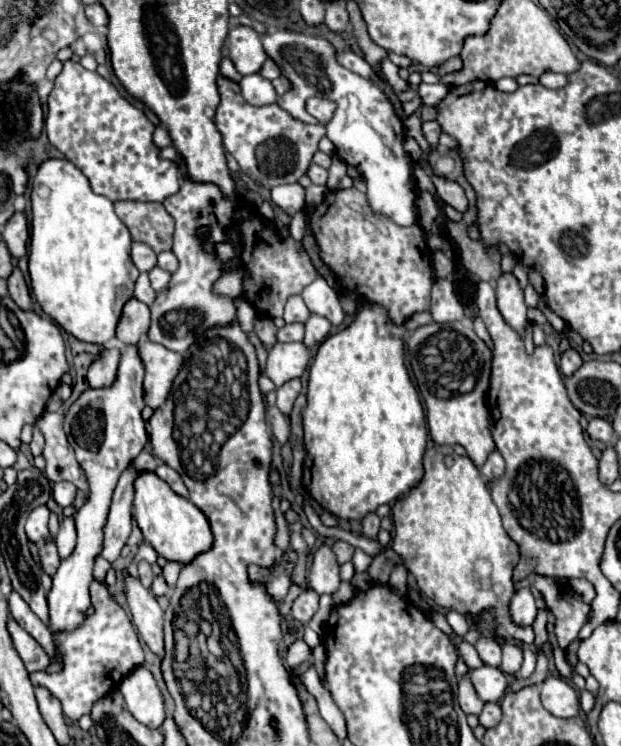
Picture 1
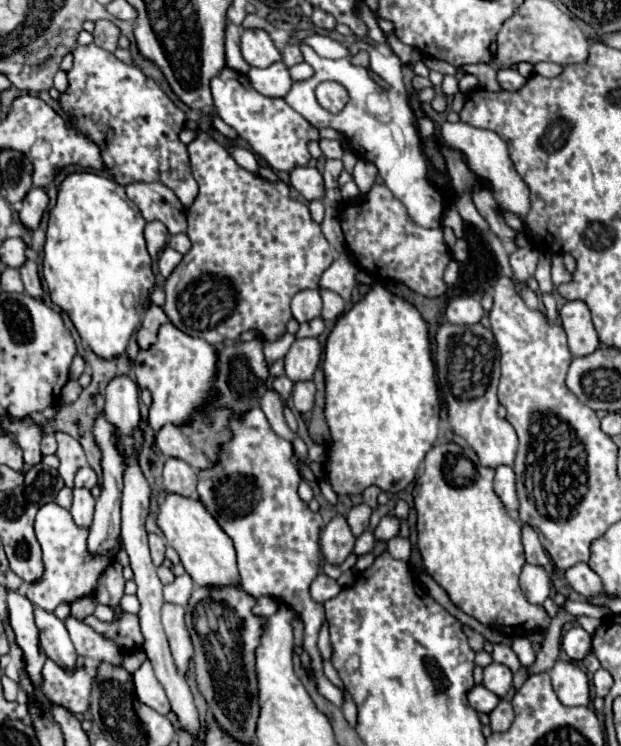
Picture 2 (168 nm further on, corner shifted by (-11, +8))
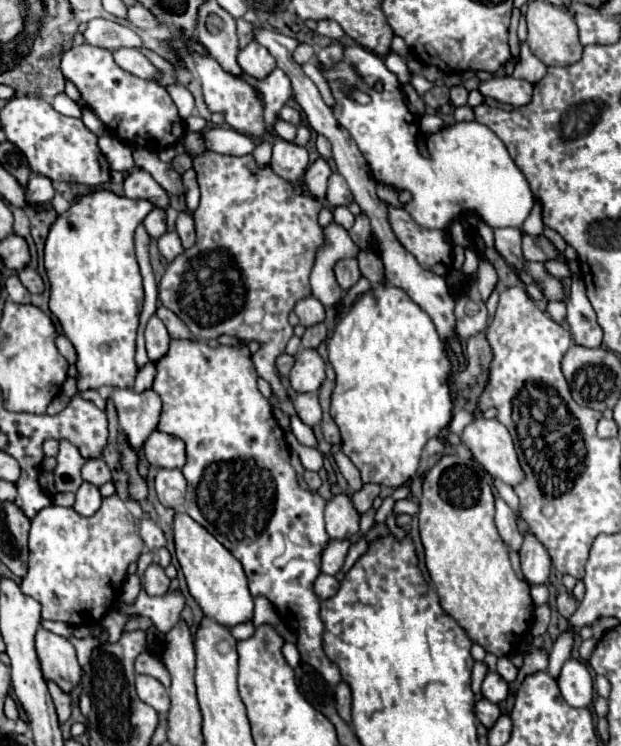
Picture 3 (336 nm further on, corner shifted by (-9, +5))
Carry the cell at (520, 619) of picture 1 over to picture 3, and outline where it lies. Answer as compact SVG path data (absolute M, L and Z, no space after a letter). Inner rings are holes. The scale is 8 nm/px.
M524 535L520 549L520 567L522 575L530 585L546 585L550 575L550 557L546 547L532 535Z

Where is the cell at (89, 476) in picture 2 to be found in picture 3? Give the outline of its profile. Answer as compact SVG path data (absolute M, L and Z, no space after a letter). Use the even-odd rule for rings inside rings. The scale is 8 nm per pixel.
M88 459L82 467L82 479L88 483L94 483L96 487L102 487L110 481L110 469L102 459Z

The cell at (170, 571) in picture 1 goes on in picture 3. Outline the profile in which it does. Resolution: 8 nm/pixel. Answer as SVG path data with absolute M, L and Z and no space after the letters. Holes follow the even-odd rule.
M142 589L134 605L120 603L122 613L136 613L152 619L152 623L160 633L168 633L178 623L184 607L186 607L186 599L180 589L166 591L164 595L158 595L158 597L146 595L146 591Z

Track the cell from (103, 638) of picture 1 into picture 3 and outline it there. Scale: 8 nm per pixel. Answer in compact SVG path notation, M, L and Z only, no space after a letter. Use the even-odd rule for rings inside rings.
M48 683L48 691L50 691L52 699L54 699L58 719L60 719L60 723L64 723L72 715L72 695L62 691L62 687L58 687L56 683Z

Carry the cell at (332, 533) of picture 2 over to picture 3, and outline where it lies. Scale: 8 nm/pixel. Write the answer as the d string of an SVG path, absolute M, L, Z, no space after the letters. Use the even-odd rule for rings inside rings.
M336 495L326 505L326 533L332 541L344 541L358 531L360 515L348 495Z

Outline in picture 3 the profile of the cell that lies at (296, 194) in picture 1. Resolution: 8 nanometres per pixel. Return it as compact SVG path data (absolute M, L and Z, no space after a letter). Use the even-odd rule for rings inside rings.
M318 159L316 163L312 163L306 173L304 173L304 185L308 189L308 193L314 199L322 199L326 195L326 181L328 175L332 173L332 169L328 167L328 163L324 159Z

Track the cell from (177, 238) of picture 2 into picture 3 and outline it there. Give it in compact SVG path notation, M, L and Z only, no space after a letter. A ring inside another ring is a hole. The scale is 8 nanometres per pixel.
M180 211L178 213L176 231L178 231L178 237L182 241L182 247L190 249L194 245L194 221L192 221L192 213L188 213L188 211Z

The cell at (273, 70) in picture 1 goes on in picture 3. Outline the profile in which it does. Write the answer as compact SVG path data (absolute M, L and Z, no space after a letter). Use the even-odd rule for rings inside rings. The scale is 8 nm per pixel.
M300 43L298 47L296 47L296 51L294 51L294 61L296 63L308 63L308 61L312 61L314 59L314 47L310 47L310 45L306 45L306 43Z

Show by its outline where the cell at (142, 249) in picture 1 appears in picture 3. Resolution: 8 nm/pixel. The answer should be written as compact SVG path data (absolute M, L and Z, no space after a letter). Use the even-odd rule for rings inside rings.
M152 209L144 219L144 227L152 239L158 239L158 235L166 233L166 213L162 209Z

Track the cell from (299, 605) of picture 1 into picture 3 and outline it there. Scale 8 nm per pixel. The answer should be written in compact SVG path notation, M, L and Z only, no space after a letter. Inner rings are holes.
M320 573L318 579L314 581L314 593L320 601L326 601L330 595L336 595L336 591L338 591L338 581L332 575Z

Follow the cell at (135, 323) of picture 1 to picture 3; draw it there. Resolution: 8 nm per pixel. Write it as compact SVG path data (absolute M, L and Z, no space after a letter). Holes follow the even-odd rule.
M156 315L150 317L144 337L146 337L146 351L148 351L150 361L158 361L168 351L170 335L168 335L168 329L164 327L164 323Z

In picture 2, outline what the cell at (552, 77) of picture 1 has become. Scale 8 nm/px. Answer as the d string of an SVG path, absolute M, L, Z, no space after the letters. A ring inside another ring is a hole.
M536 62L534 72L542 74L542 76L548 76L548 78L554 78L554 76L558 76L562 72L562 66L554 64L554 62Z

